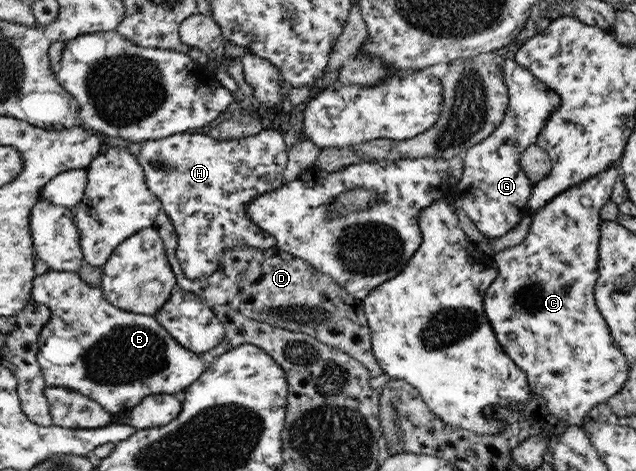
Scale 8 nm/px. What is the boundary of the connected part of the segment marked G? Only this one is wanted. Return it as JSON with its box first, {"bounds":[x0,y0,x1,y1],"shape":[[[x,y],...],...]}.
{"bounds":[451,55,562,239],"shape":[[[507,55],[506,81],[510,81],[509,105],[510,113],[506,113],[506,121],[502,120],[500,127],[496,129],[486,140],[480,144],[473,145],[463,156],[463,176],[456,182],[451,190],[451,196],[460,207],[468,214],[473,224],[480,230],[486,239],[496,239],[508,233],[516,227],[516,224],[529,212],[529,199],[533,195],[532,183],[529,176],[522,171],[520,159],[521,153],[536,143],[538,134],[545,127],[547,121],[552,117],[556,109],[562,105],[560,94],[550,89],[544,81],[534,77],[530,70],[519,62],[514,61],[511,55]]]}

